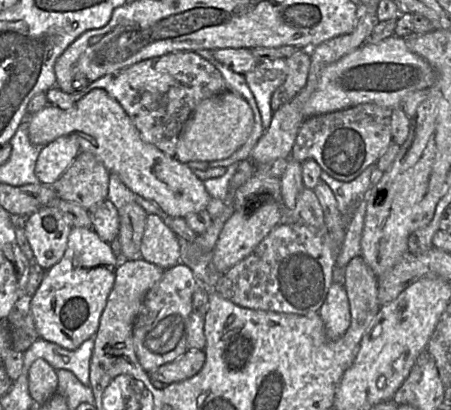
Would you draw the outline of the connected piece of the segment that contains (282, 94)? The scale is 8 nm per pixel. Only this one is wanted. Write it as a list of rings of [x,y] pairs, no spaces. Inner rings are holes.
[[[298,49],[290,57],[281,59],[286,59],[288,73],[284,83],[272,95],[271,109],[273,112],[295,98],[304,88],[311,61],[309,51],[304,49]]]

